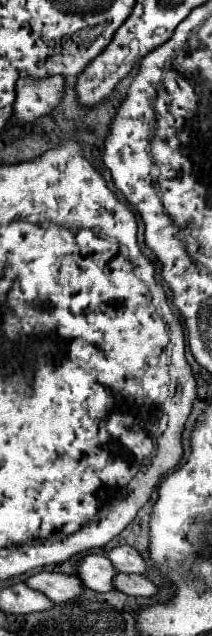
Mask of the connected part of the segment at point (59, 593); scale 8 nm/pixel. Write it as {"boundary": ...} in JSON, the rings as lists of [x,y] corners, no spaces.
{"boundary":[[[39,572],[35,576],[27,578],[27,586],[33,586],[35,590],[43,592],[49,600],[55,604],[77,600],[83,594],[83,582],[75,574],[61,574],[61,572]]]}

